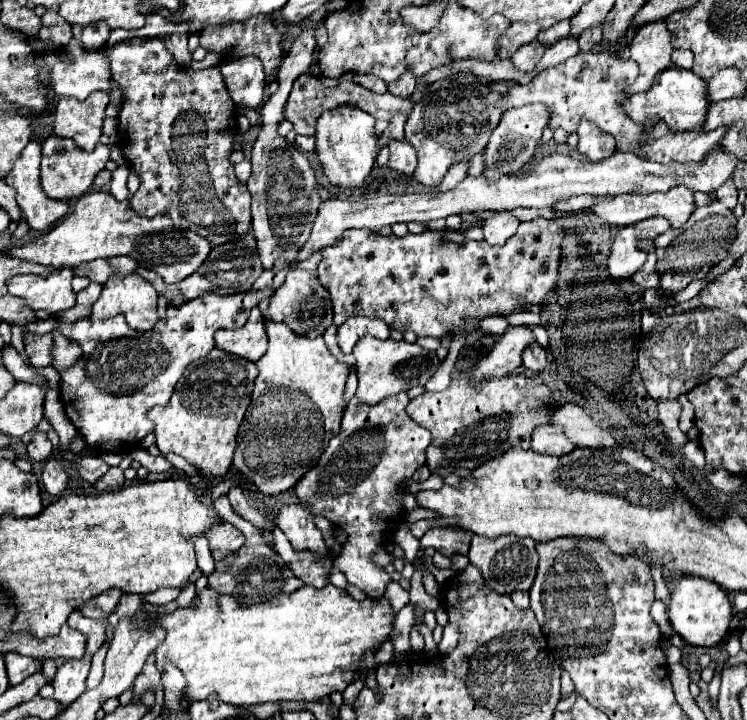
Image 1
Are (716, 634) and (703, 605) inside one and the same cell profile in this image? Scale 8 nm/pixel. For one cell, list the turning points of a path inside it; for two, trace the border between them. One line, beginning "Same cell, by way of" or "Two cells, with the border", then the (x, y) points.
Same cell, by way of (703, 625)

